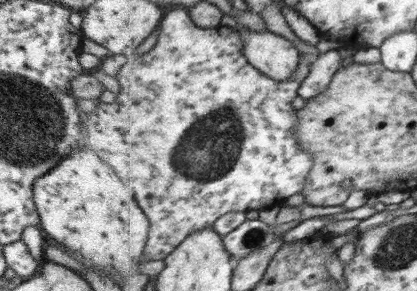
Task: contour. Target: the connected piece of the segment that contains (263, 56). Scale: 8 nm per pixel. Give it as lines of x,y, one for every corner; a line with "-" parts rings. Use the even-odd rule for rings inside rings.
268,30
240,34
245,41
245,57
267,77
286,82
299,71
300,54
289,39

